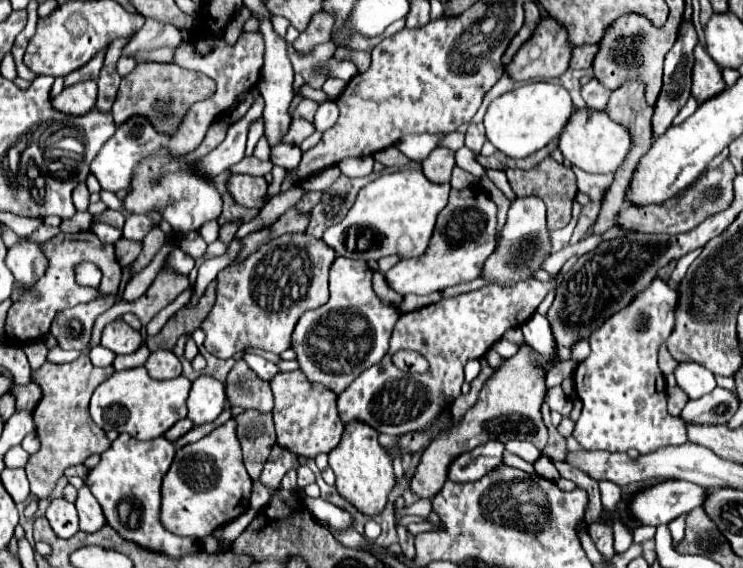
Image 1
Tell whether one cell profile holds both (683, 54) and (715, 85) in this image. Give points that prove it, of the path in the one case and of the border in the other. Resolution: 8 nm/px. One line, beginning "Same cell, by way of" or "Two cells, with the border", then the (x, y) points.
Two cells, with the border (690, 96), (692, 87), (692, 72), (695, 64), (694, 50), (698, 44)

